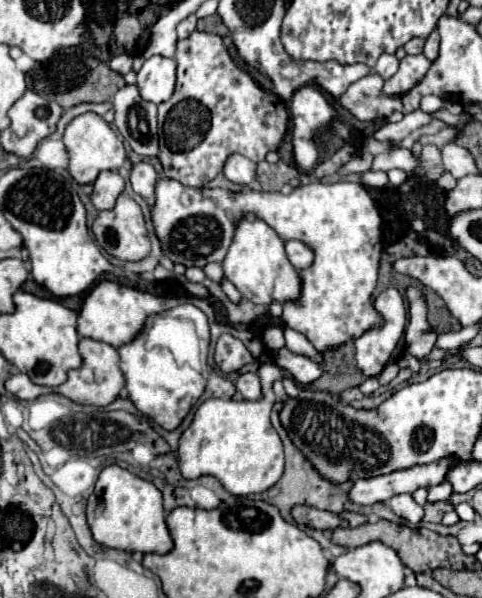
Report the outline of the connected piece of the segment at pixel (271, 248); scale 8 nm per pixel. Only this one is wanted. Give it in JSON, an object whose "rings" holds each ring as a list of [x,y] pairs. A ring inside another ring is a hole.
{"rings":[[[242,217],[236,223],[236,233],[228,249],[228,255],[222,261],[222,267],[226,277],[242,293],[242,297],[250,299],[252,303],[270,305],[272,297],[278,301],[288,301],[288,299],[296,299],[300,293],[300,275],[298,269],[294,269],[286,259],[284,241],[262,219]]]}

